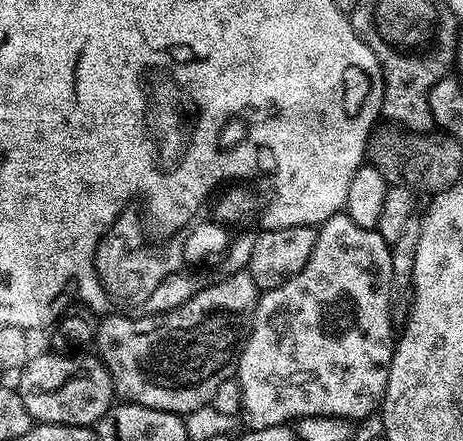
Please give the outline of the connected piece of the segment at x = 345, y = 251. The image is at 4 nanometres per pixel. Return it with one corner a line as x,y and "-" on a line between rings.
345,215
331,217
318,226
315,246
303,269
284,285
266,290
255,302
249,332
237,357
244,414
297,413
356,419
380,408
396,343
391,337
391,250
379,232
357,227

